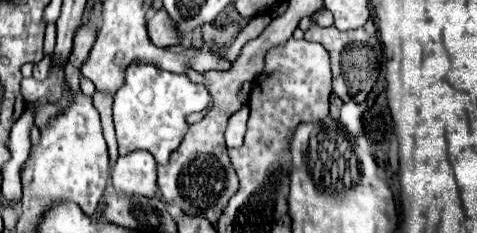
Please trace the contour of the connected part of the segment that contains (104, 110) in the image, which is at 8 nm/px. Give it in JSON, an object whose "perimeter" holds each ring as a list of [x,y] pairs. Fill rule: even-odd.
{"perimeter":[[[96,90],[92,99],[93,104],[100,115],[102,129],[104,129],[104,139],[106,139],[106,143],[108,143],[110,165],[114,165],[116,159],[118,159],[116,137],[114,137],[114,125],[112,125],[112,101],[114,101],[114,97],[108,97],[106,93],[101,93]]]}

